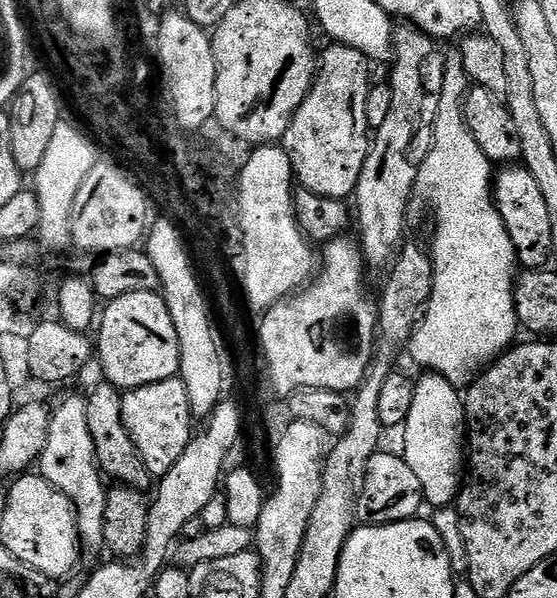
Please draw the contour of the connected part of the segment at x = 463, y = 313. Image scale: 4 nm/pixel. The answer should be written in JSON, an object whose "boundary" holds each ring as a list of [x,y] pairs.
{"boundary":[[[451,51],[447,57],[447,70],[443,73],[443,98],[439,101],[439,113],[443,121],[436,123],[435,146],[417,169],[418,196],[423,196],[435,212],[435,238],[429,241],[435,274],[431,298],[419,324],[415,326],[415,334],[411,336],[409,346],[409,357],[411,353],[412,359],[420,365],[420,370],[440,373],[452,387],[460,391],[466,390],[471,384],[476,370],[498,358],[516,340],[515,332],[521,329],[515,310],[515,248],[495,206],[493,162],[485,155],[485,151],[481,151],[481,147],[477,147],[463,118],[463,98],[468,88],[463,61],[458,52]]]}

